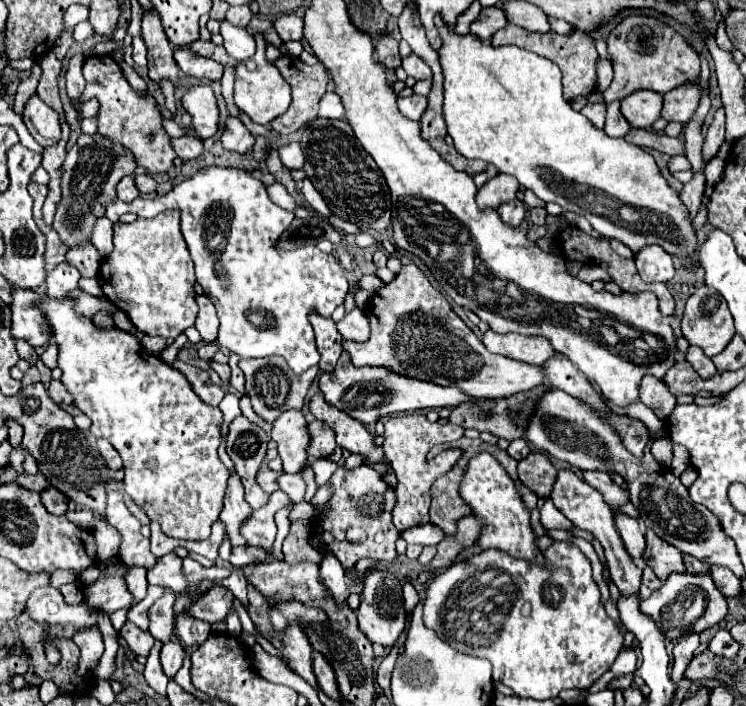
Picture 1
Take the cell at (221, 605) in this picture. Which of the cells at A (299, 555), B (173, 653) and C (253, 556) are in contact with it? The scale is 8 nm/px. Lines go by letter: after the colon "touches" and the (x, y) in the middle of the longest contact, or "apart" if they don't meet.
A: apart
B: apart
C: apart

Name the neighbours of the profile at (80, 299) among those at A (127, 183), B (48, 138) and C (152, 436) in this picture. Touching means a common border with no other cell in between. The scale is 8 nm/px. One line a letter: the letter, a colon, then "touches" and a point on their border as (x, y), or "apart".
A: apart
B: apart
C: touches (74, 309)

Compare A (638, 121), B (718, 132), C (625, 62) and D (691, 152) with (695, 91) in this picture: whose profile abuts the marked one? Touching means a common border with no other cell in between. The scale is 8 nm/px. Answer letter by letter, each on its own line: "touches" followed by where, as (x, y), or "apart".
A: touches (661, 105)
B: apart
C: touches (680, 85)
D: touches (694, 112)

